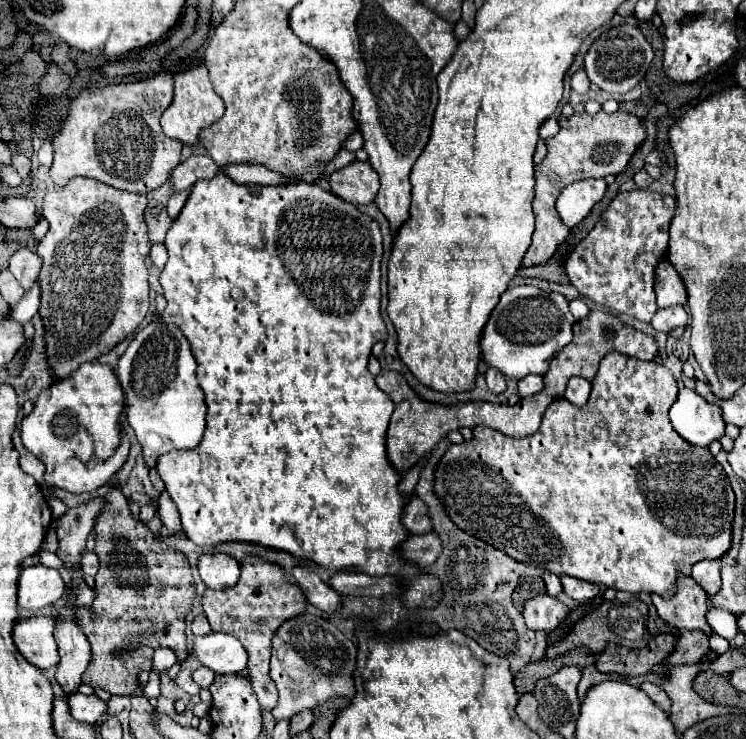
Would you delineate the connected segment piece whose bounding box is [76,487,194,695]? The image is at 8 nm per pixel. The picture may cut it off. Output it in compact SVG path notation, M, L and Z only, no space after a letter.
M116 487L106 493L106 507L96 521L94 535L94 551L100 557L96 599L92 611L78 609L76 613L92 645L92 659L82 683L106 689L112 695L130 695L138 685L138 673L150 671L152 655L158 647L172 649L178 663L188 657L184 619L192 607L194 581L188 559L154 537L142 521L134 519L124 493Z

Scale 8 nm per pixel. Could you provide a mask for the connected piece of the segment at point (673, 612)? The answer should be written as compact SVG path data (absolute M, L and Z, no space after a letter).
M678 573L676 579L676 593L670 599L660 595L652 595L652 603L656 605L658 615L668 621L676 629L702 629L708 635L712 633L706 613L708 613L708 599L704 589L688 575Z

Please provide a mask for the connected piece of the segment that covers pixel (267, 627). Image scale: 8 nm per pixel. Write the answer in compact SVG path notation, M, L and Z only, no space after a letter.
M246 555L244 561L240 563L240 569L242 569L242 575L236 587L224 589L224 591L216 591L216 589L204 591L202 609L210 621L212 631L228 633L244 645L248 653L248 667L246 667L248 679L252 683L252 689L264 713L274 709L278 701L278 689L270 677L272 637L284 621L306 611L308 599L298 585L292 585L286 579L286 569L278 563L264 561L258 555Z

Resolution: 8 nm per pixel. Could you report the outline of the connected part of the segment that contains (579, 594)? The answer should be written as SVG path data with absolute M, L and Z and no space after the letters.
M560 575L560 581L562 581L562 585L564 585L566 595L572 597L572 599L576 599L576 601L580 601L580 603L592 599L592 597L598 595L598 591L600 591L600 585L588 583L588 581L570 577L570 575Z

